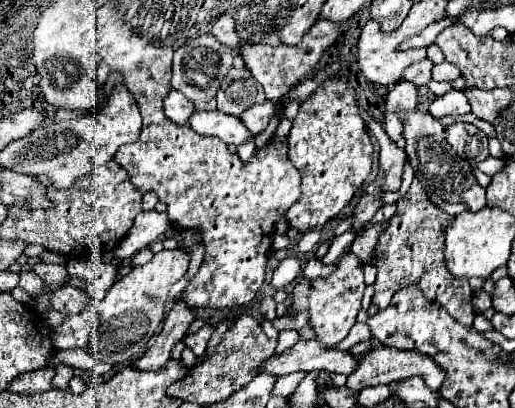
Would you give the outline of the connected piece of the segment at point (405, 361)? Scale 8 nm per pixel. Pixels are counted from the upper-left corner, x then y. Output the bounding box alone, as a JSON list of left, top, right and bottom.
[346,345,446,391]

